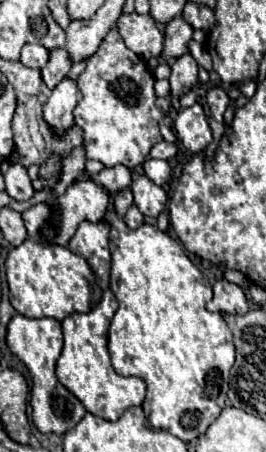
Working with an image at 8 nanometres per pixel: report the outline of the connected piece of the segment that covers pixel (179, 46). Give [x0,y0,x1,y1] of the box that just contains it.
[163,18,193,58]

